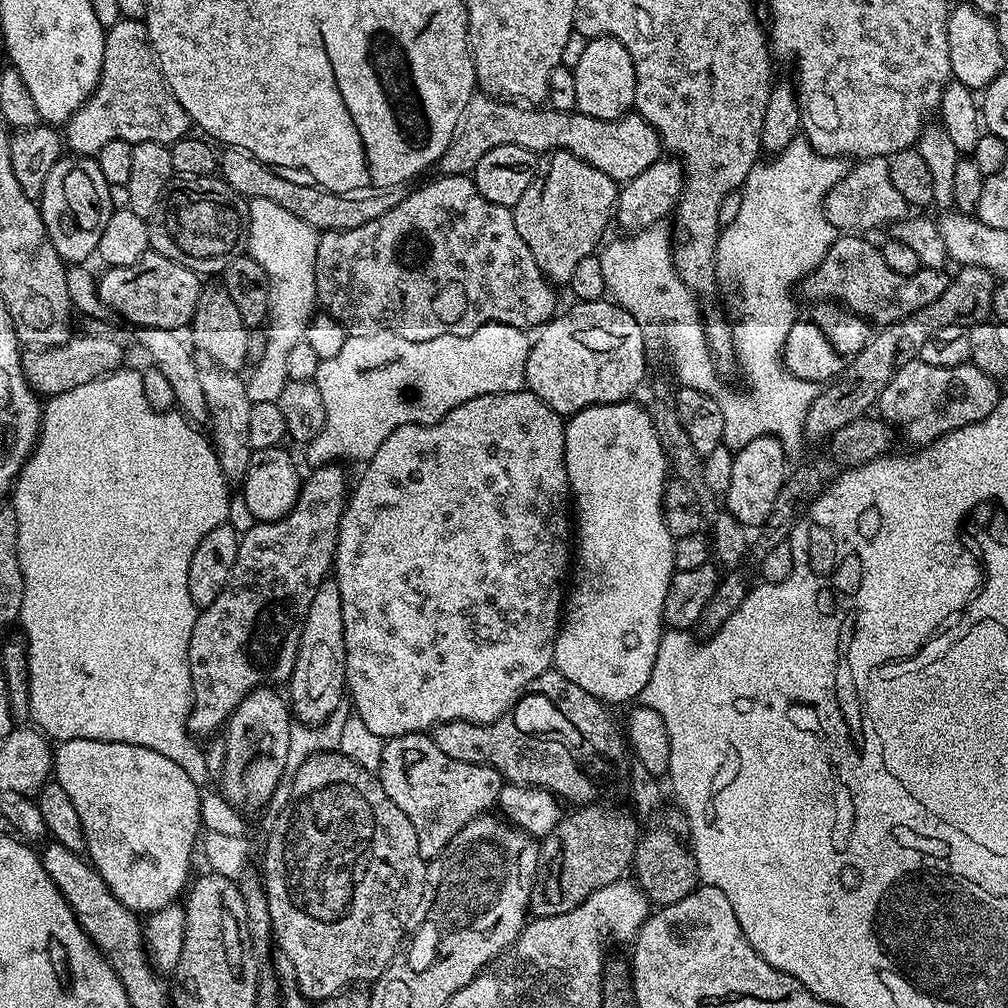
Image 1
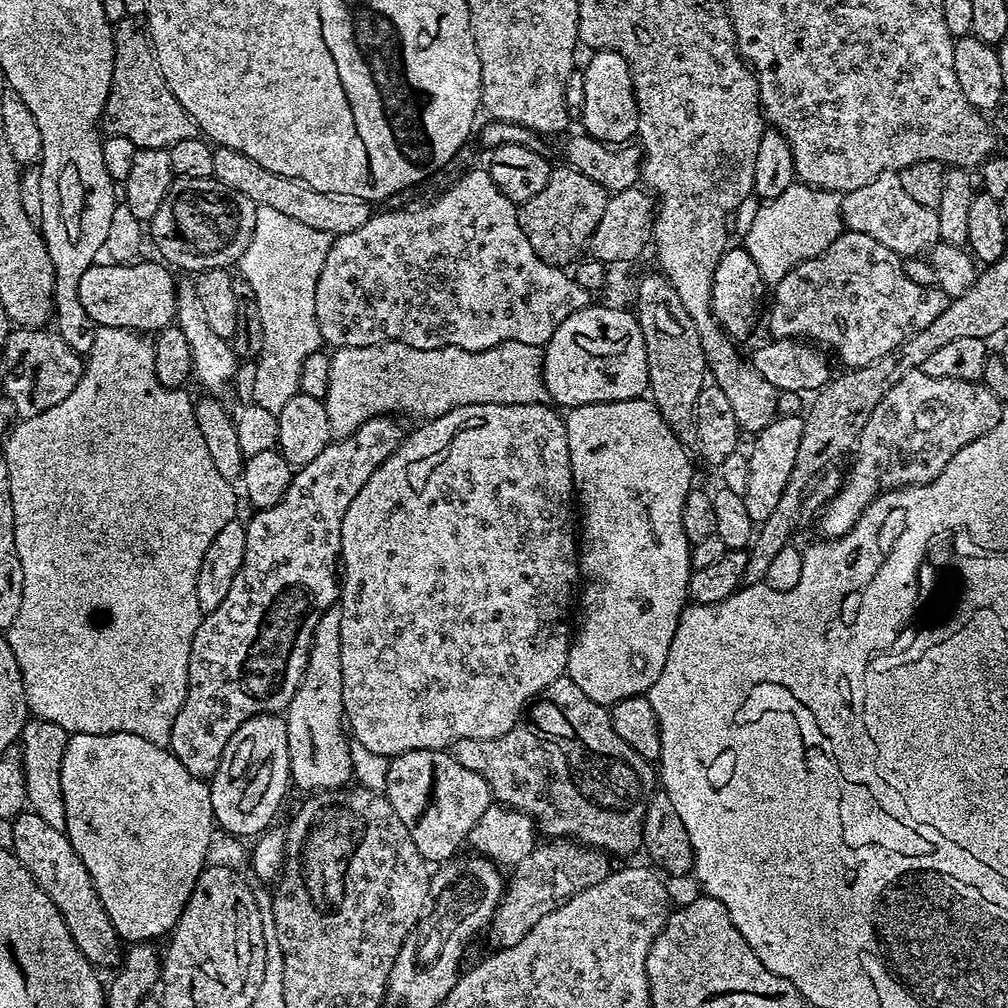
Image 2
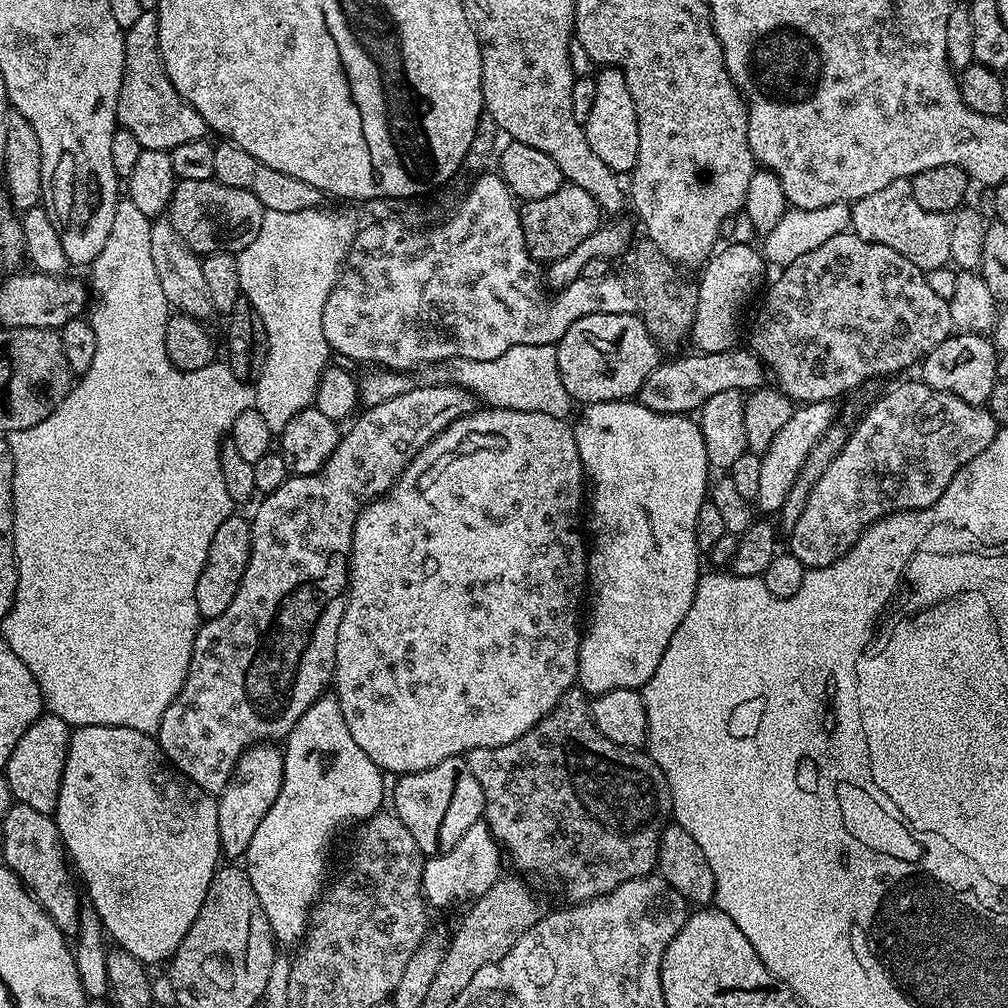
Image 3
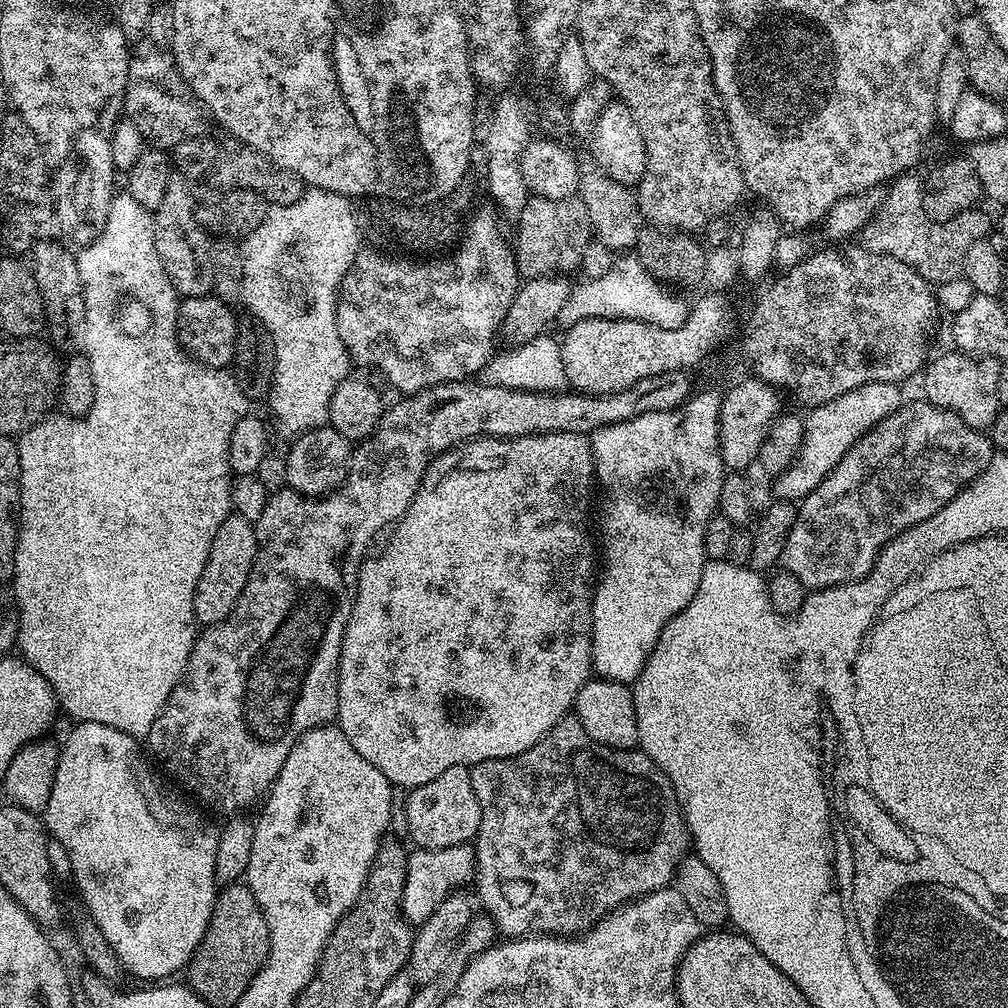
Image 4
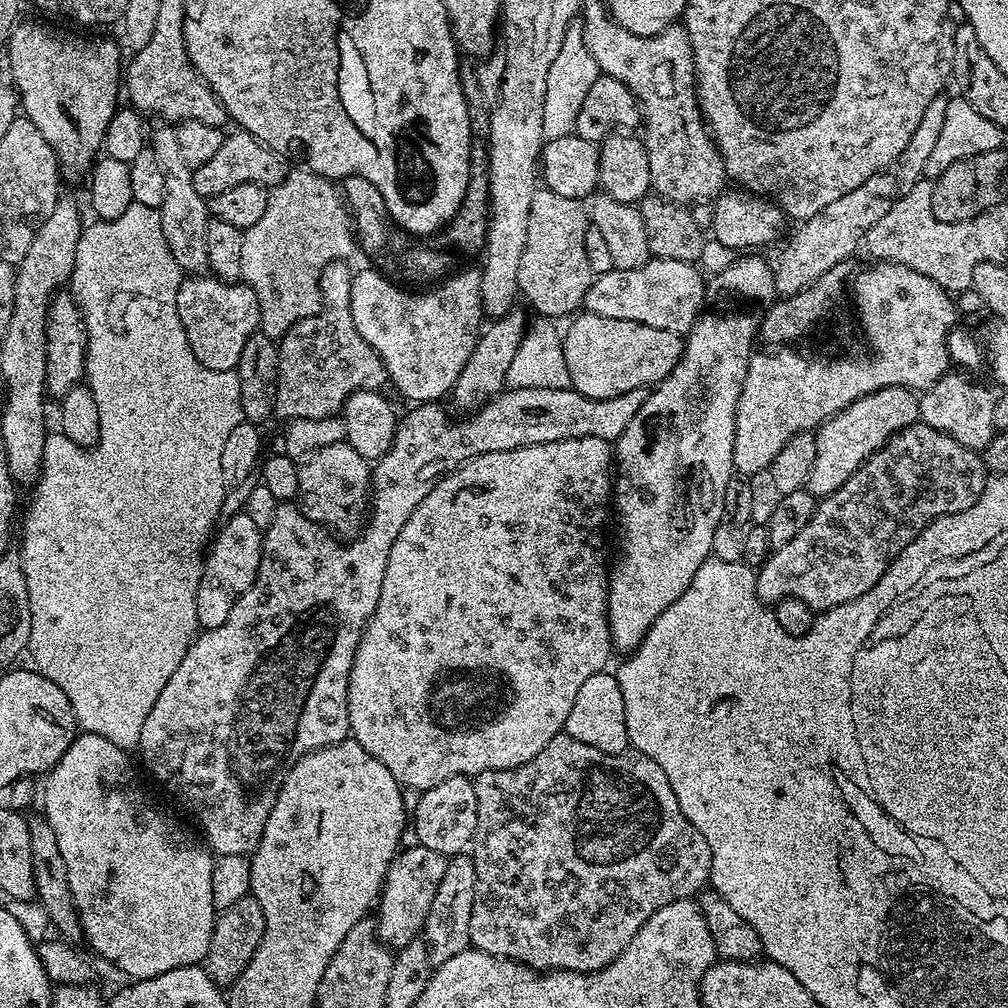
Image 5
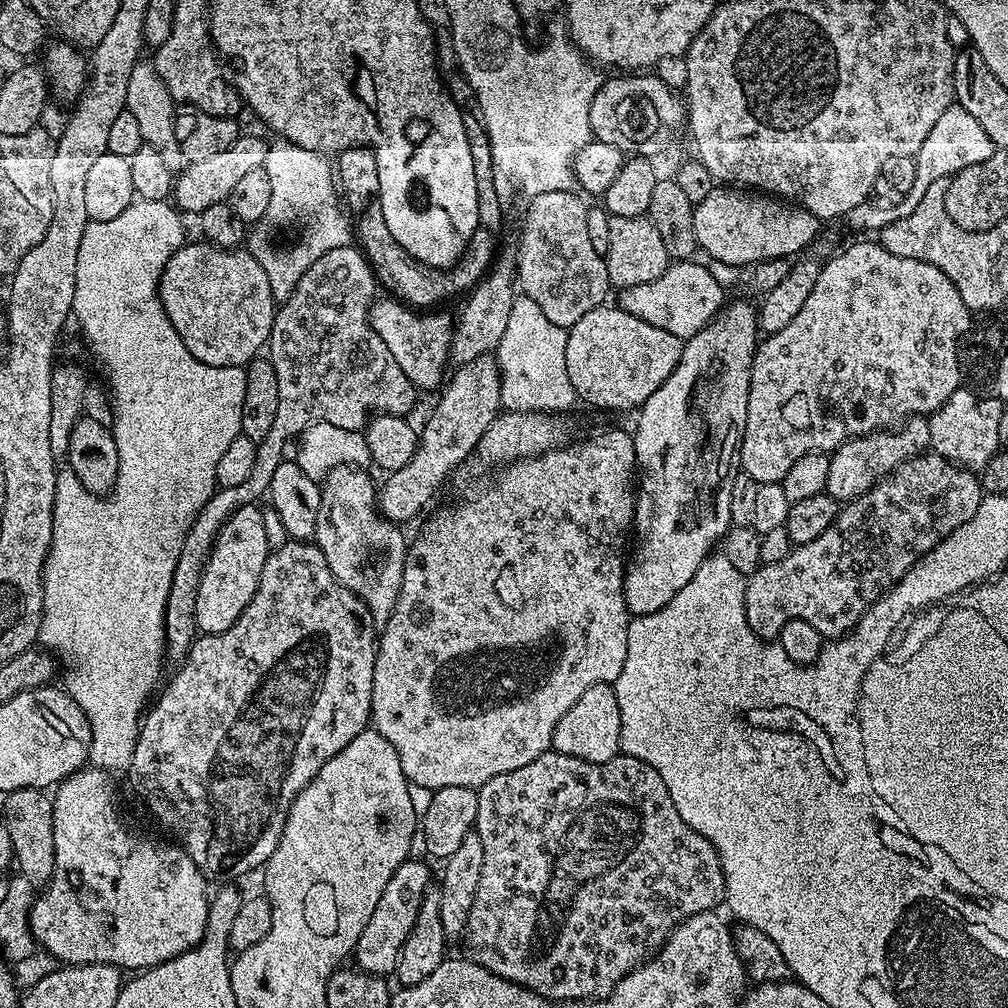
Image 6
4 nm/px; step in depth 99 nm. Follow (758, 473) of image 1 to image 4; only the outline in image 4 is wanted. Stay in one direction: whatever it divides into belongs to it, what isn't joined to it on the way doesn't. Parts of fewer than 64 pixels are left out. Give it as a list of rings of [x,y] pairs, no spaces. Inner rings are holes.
[[[870,382],[830,402],[815,405],[809,411],[812,413],[803,417],[804,437],[794,462],[781,476],[775,477],[772,485],[773,497],[777,500],[793,502],[808,497],[810,490],[814,490],[814,486],[818,486],[822,478],[826,478],[826,474],[830,474],[830,470],[834,470],[834,466],[842,462],[842,458],[848,453],[850,446],[858,442],[858,438],[862,438],[871,428],[878,426],[882,418],[886,418],[900,408],[902,403],[900,390],[902,390],[900,384]]]

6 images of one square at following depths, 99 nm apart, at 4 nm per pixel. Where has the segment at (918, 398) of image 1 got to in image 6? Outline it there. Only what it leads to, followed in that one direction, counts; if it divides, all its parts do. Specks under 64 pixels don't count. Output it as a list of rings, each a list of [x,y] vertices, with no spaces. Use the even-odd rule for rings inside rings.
[[[929,450],[921,455],[911,456],[908,460],[903,460],[894,471],[883,476],[869,492],[862,494],[856,500],[847,501],[841,507],[840,513],[834,518],[834,522],[830,526],[826,526],[826,530],[822,530],[822,534],[818,534],[818,538],[814,538],[814,542],[795,545],[792,552],[786,554],[786,558],[782,558],[782,562],[761,564],[755,574],[747,577],[746,583],[742,588],[742,603],[746,614],[746,622],[750,626],[750,630],[754,630],[754,634],[759,636],[761,640],[771,642],[771,640],[775,641],[779,637],[782,626],[786,626],[786,622],[801,620],[802,622],[810,622],[810,626],[814,626],[814,630],[818,630],[820,636],[825,638],[843,638],[847,632],[853,631],[856,623],[868,613],[868,607],[875,600],[879,600],[884,593],[892,589],[905,574],[913,571],[917,562],[930,550],[934,550],[934,546],[938,546],[938,542],[942,542],[950,533],[958,530],[962,526],[962,522],[970,522],[970,518],[974,518],[974,514],[981,511],[982,501],[985,499],[985,496],[986,493],[975,471],[962,468],[954,461],[942,458],[934,451]]]

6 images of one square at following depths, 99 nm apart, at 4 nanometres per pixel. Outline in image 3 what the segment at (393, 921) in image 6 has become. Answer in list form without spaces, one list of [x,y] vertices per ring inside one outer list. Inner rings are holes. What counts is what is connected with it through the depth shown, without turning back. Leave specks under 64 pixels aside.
[[[481,822],[470,826],[470,830],[466,830],[466,834],[462,834],[462,838],[454,842],[454,846],[450,846],[450,850],[425,859],[422,870],[422,890],[425,901],[436,909],[448,908],[459,900],[465,902],[476,900],[501,879],[500,856],[502,860],[500,843],[492,837],[492,831],[488,829],[487,824]]]

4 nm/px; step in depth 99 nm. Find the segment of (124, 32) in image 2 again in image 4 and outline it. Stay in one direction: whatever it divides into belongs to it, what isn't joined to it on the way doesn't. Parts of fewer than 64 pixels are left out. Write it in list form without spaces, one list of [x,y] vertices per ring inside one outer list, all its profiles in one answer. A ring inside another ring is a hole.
[[[153,7],[146,34],[135,41],[128,57],[123,115],[142,133],[145,145],[171,150],[182,138],[209,135],[214,121],[182,78],[172,57],[172,17],[167,7]]]

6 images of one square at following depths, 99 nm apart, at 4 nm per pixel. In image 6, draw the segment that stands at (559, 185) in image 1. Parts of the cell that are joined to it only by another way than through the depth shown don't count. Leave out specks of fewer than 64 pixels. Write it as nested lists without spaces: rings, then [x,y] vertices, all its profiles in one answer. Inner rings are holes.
[[[551,191],[538,194],[527,201],[528,213],[524,216],[524,225],[520,228],[520,244],[516,248],[516,275],[523,295],[534,298],[542,314],[554,322],[554,326],[570,329],[582,314],[590,314],[590,310],[601,307],[610,293],[608,283],[608,267],[603,255],[590,243],[590,233],[586,227],[587,203],[583,204],[575,191]]]

